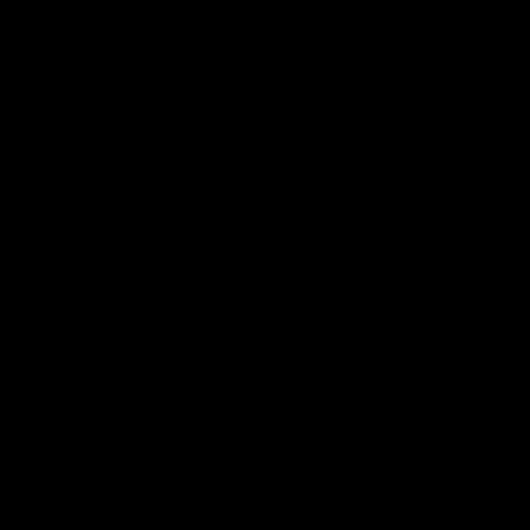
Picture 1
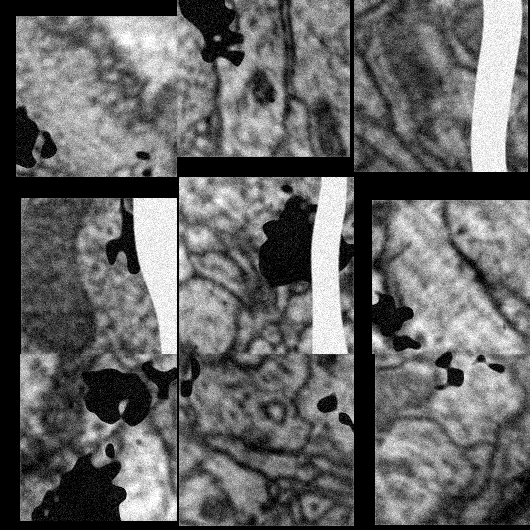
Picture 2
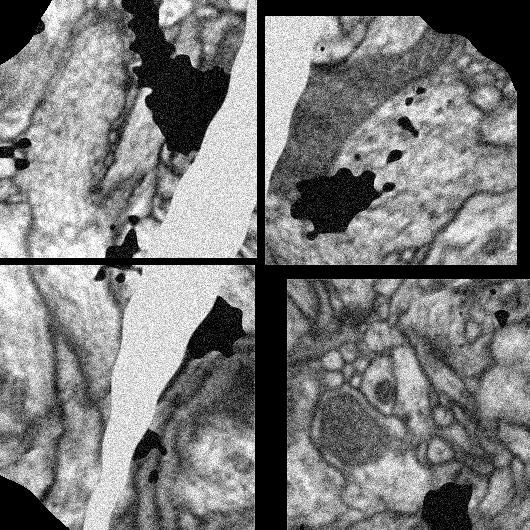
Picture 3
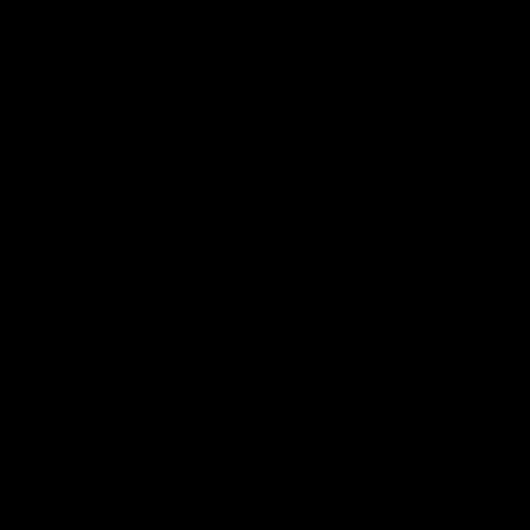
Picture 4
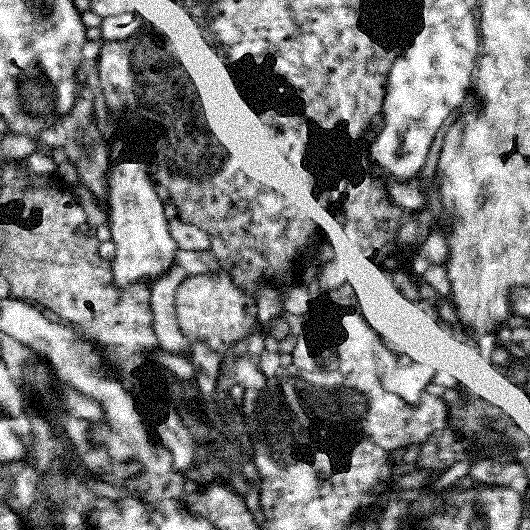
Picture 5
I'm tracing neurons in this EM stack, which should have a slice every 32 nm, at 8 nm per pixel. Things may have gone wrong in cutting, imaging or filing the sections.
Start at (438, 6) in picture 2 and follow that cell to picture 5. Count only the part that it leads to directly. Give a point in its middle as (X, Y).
(270, 363)

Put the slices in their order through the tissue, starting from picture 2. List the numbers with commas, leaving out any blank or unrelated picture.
2, 3, 5

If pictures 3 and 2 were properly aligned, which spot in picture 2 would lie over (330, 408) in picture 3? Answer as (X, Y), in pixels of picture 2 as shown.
(462, 28)

